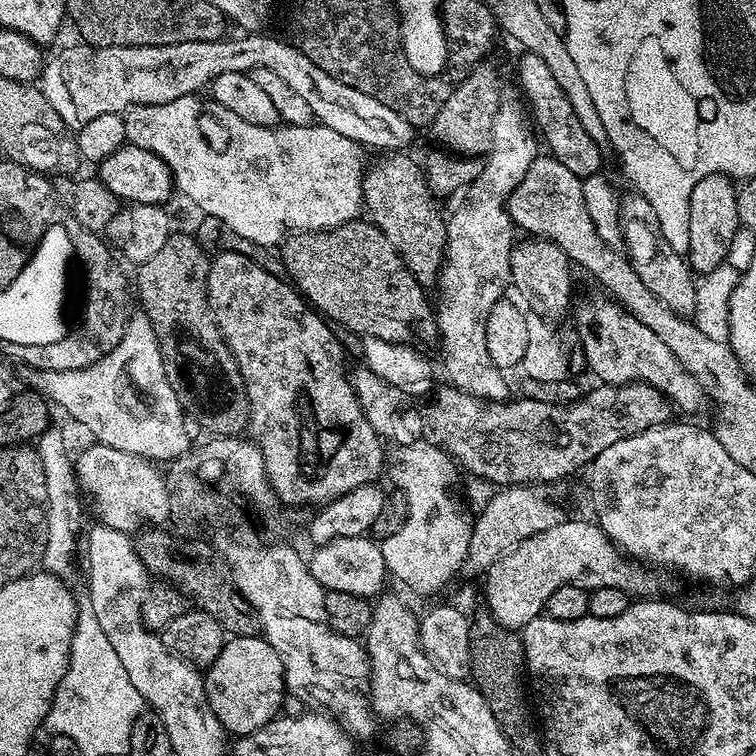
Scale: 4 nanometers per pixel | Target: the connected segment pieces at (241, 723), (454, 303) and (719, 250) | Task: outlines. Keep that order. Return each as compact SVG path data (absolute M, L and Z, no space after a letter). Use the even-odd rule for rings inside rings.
M263 635L225 639L218 658L214 658L203 677L206 698L224 731L233 737L250 734L281 715L286 697L282 658Z
M501 99L494 115L493 138L483 161L480 175L467 189L468 201L453 216L447 217L448 237L444 251L444 267L440 269L438 289L440 305L435 305L438 345L444 351L444 368L451 387L474 394L483 400L509 399L505 373L490 358L486 350L486 318L500 300L505 299L504 287L509 287L510 254L514 243L514 225L508 213L508 196L526 170L536 160L538 132L530 119L523 99Z
M720 172L702 178L694 190L690 190L690 242L686 259L693 273L710 272L727 261L730 242L734 242L734 234L741 228L737 191L732 177L723 176Z

